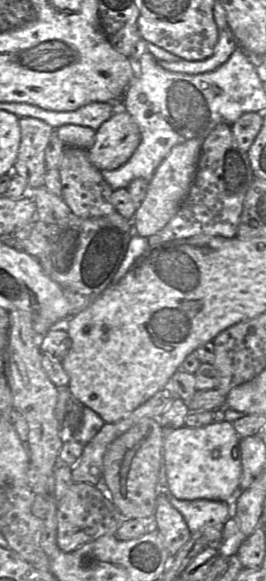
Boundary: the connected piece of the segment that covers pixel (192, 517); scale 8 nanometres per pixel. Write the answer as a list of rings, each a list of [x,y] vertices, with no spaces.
[[[166,480],[166,490],[163,491],[166,495],[168,501],[171,505],[176,508],[180,514],[183,516],[186,524],[189,527],[191,535],[194,537],[204,537],[209,543],[212,545],[219,545],[222,538],[222,531],[226,520],[229,518],[229,506],[225,501],[211,501],[206,499],[197,499],[197,500],[179,500],[175,498],[168,490],[167,490],[167,480]]]

